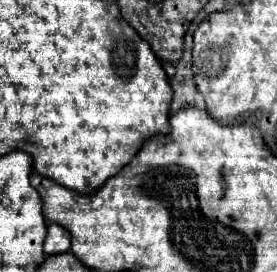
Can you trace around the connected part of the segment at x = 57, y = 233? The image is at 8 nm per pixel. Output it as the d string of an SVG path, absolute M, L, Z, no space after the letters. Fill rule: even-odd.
M48 224L48 236L44 242L46 256L54 256L56 252L70 252L70 236L58 224Z

